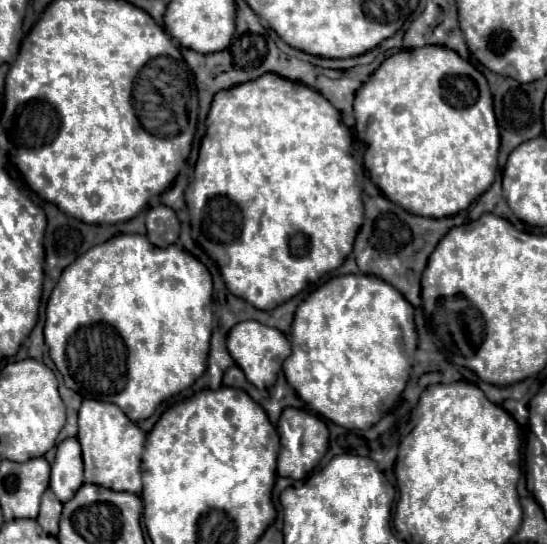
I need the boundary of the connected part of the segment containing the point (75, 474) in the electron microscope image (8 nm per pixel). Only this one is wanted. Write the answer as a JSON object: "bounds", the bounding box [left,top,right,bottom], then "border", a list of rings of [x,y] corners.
{"bounds":[51,439,83,501],"border":[[[65,439],[57,447],[57,457],[51,467],[51,489],[59,497],[59,501],[69,501],[77,489],[83,485],[83,457],[81,457],[81,445],[77,439]]]}

